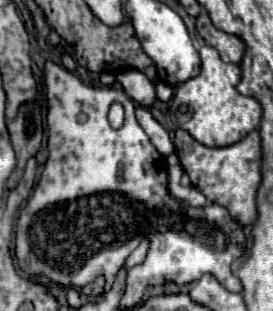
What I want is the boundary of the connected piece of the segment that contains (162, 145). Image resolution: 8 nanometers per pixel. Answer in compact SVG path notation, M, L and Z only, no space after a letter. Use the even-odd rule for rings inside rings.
M137 109L135 112L137 121L141 125L143 131L149 135L151 143L159 149L159 153L163 153L164 157L175 152L174 143L169 137L169 133L163 129L163 125L153 117L149 109Z

